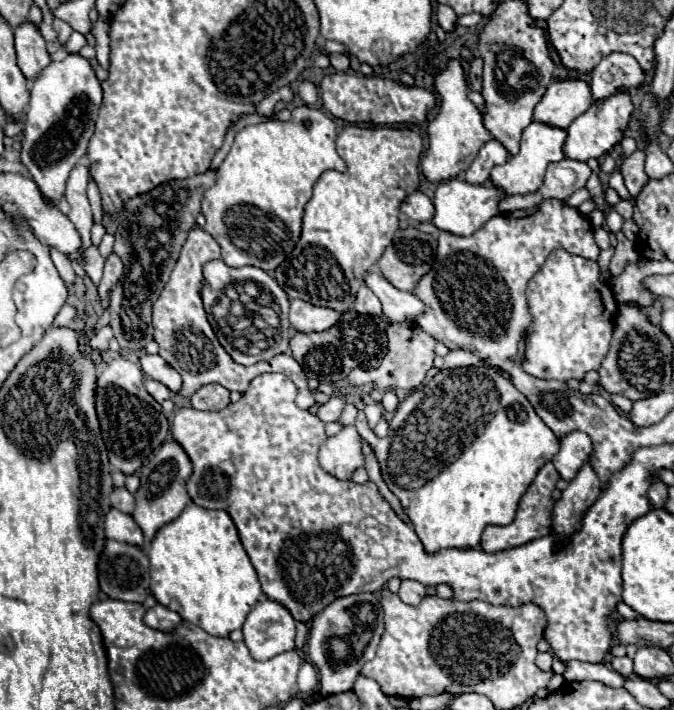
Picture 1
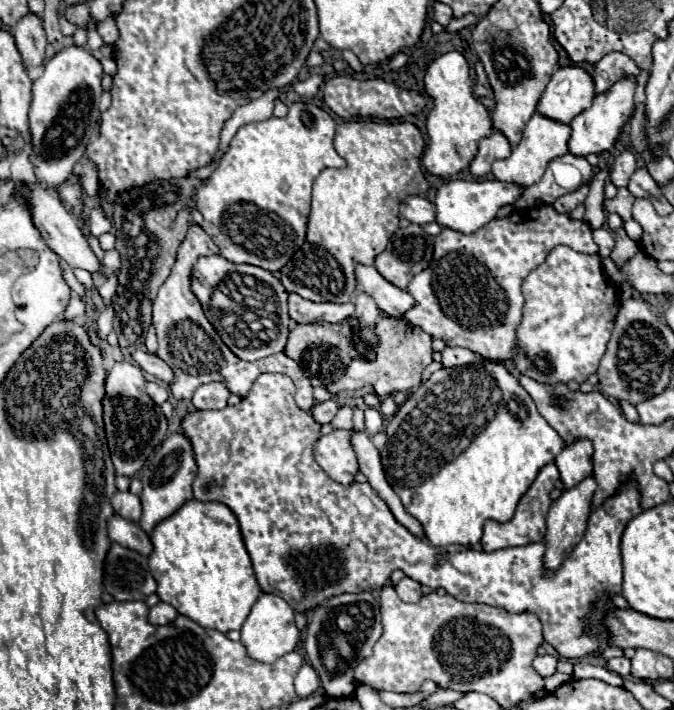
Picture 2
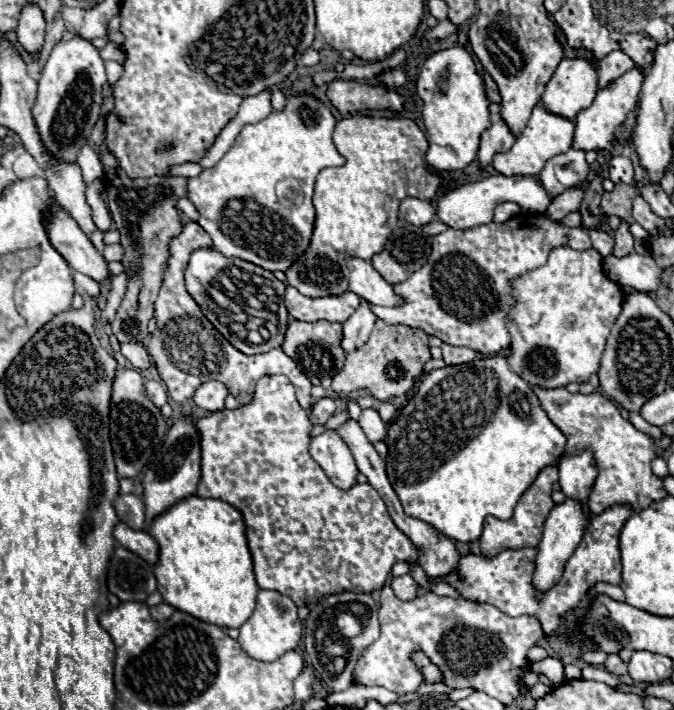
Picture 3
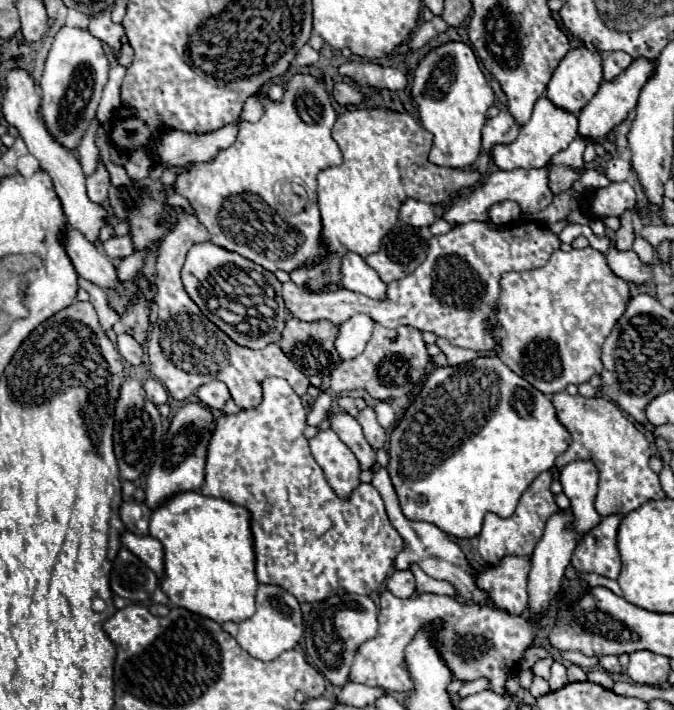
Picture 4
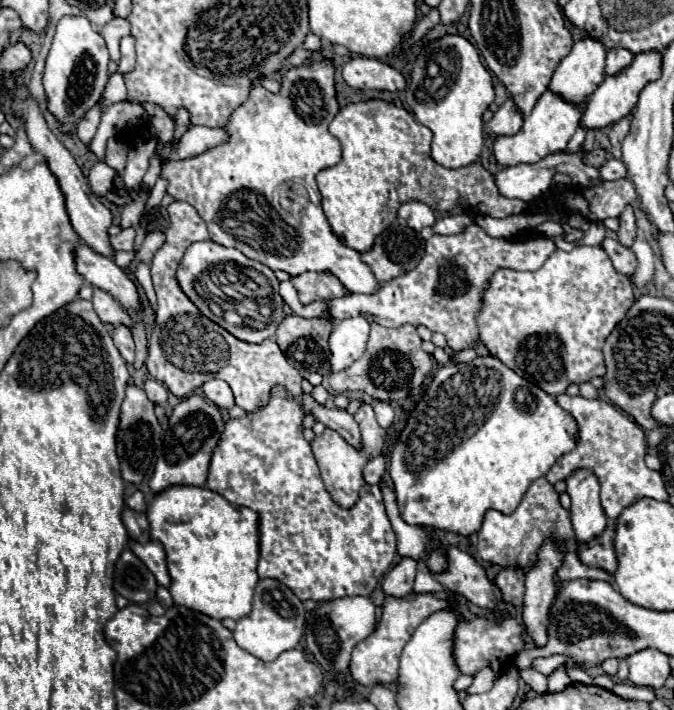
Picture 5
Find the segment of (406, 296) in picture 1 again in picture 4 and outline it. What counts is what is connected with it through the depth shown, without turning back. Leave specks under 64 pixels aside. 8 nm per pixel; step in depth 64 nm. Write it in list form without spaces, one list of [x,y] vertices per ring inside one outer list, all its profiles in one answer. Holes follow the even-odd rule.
[[[348,252],[342,260],[342,288],[360,292],[372,300],[386,298],[386,284],[380,280],[376,270],[372,270],[364,258]]]

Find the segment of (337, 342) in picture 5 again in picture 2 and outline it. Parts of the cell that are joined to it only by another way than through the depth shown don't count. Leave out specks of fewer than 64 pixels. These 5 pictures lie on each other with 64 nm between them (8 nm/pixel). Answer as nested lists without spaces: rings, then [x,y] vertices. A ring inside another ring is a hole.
[[[358,292],[354,306],[356,306],[354,316],[356,316],[356,320],[360,322],[360,326],[372,328],[372,326],[376,324],[378,316],[380,316],[380,308],[378,308],[378,304],[372,300],[372,296],[368,296],[366,292]]]

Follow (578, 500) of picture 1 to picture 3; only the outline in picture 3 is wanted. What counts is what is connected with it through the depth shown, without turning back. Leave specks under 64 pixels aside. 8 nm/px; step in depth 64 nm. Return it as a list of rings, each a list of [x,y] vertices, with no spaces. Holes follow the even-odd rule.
[[[566,498],[562,504],[556,504],[552,508],[552,512],[548,514],[546,524],[544,524],[544,536],[538,544],[536,572],[534,572],[534,584],[536,584],[538,592],[544,592],[544,590],[552,588],[560,580],[564,564],[572,556],[576,546],[580,544],[586,526],[588,526],[588,514],[584,512],[582,502],[578,502],[576,498]]]

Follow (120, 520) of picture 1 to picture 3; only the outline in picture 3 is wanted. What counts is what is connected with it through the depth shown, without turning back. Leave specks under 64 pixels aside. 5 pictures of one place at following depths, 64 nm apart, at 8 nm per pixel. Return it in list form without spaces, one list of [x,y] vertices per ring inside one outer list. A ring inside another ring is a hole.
[[[118,522],[114,526],[114,538],[120,546],[136,552],[140,558],[148,560],[148,564],[154,564],[158,558],[158,544],[152,540],[152,536],[148,532],[142,530],[134,530],[130,526],[126,526],[124,522]]]

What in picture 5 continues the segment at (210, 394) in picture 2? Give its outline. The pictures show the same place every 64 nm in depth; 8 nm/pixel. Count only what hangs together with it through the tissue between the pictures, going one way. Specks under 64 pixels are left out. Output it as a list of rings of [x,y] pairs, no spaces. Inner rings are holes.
[[[210,380],[202,386],[202,392],[204,392],[204,398],[212,404],[216,404],[218,408],[230,408],[234,406],[234,396],[232,396],[232,390],[228,388],[228,384],[224,380]]]

